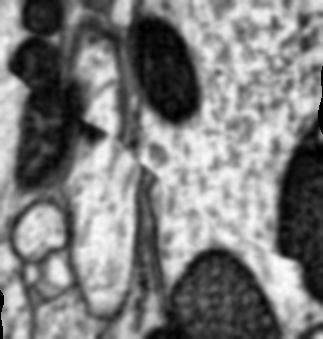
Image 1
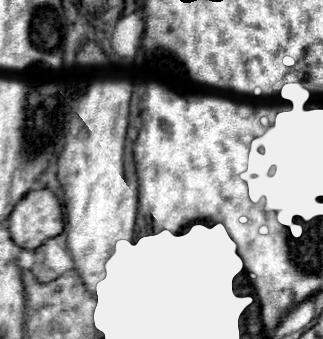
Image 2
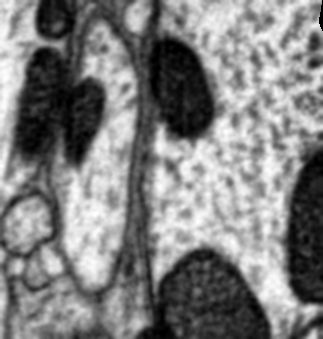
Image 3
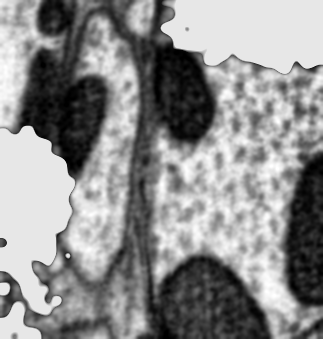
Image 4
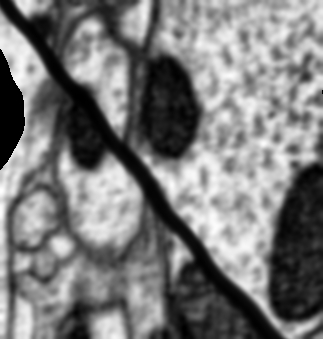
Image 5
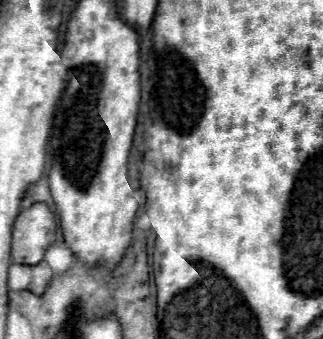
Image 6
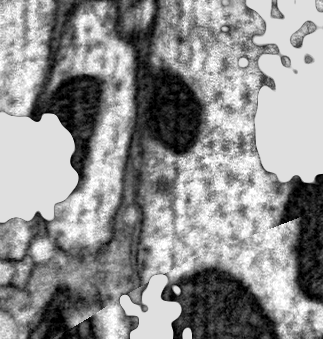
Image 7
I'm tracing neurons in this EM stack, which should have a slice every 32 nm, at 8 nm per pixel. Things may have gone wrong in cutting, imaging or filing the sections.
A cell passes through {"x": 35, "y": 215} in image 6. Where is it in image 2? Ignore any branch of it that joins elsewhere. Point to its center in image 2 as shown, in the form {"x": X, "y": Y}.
{"x": 39, "y": 216}

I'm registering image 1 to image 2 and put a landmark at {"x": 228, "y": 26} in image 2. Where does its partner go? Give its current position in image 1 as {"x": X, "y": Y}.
{"x": 224, "y": 9}

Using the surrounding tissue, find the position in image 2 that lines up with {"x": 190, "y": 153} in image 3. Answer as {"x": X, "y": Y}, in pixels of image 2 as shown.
{"x": 185, "y": 118}

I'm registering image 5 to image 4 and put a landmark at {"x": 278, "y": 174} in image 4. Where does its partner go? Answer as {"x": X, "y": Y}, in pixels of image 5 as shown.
{"x": 267, "y": 182}

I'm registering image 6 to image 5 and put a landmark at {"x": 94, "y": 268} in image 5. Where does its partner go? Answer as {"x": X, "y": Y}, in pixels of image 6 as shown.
{"x": 87, "y": 288}

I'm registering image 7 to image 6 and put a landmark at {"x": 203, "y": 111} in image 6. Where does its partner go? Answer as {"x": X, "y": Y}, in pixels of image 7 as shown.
{"x": 198, "y": 127}

